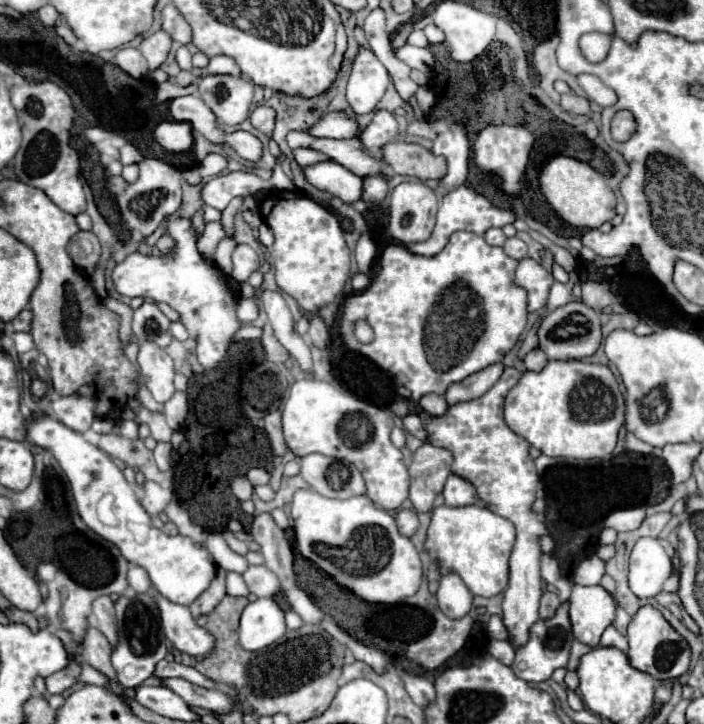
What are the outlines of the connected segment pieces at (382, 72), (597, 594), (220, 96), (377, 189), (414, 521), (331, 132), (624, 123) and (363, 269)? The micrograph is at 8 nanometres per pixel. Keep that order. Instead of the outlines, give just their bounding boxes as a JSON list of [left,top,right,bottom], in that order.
[[348,47,390,115],[570,585,616,647],[198,75,252,125],[362,179,388,205],[396,509,418,537],[308,111,358,139],[612,111,636,141],[356,235,376,273]]

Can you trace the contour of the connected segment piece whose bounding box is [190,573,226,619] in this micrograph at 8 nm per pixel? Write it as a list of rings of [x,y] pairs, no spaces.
[[[218,573],[210,585],[210,589],[206,589],[192,605],[190,605],[190,611],[192,615],[198,619],[200,615],[206,615],[210,613],[226,595],[226,583],[224,583],[224,573]]]

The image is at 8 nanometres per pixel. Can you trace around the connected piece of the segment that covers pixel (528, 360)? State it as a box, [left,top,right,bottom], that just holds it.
[524,349,548,371]

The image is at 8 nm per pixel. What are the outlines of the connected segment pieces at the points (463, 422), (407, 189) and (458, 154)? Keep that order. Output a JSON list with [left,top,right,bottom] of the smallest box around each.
[[420,367,546,645],[388,183,438,243],[432,127,470,193]]

